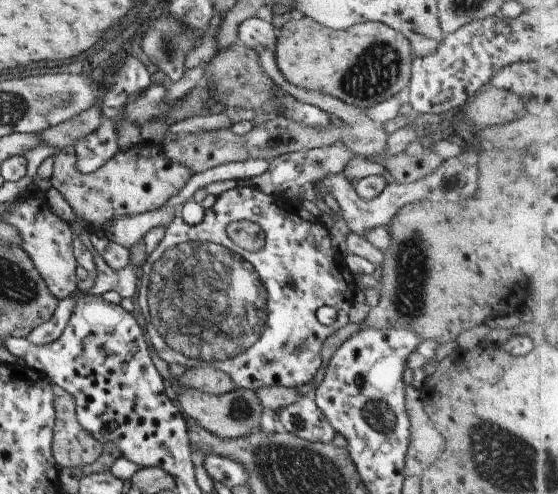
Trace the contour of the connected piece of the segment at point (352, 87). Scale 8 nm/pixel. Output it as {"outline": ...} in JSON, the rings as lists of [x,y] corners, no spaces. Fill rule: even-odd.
{"outline":[[[304,16],[291,18],[278,29],[274,51],[278,68],[290,83],[305,90],[319,90],[365,110],[408,88],[411,48],[404,34],[379,21],[337,31]]]}

